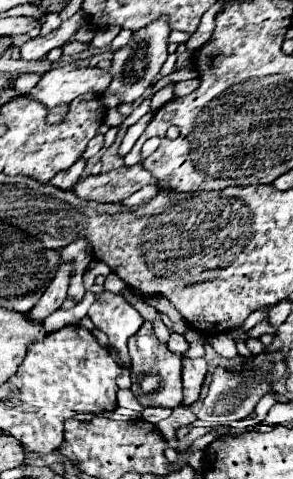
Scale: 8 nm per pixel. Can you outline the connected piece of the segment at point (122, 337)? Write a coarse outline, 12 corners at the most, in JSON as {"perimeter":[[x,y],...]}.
{"perimeter":[[103,292],[87,316],[107,334],[117,362],[131,366],[127,338],[141,314],[121,294]]}

